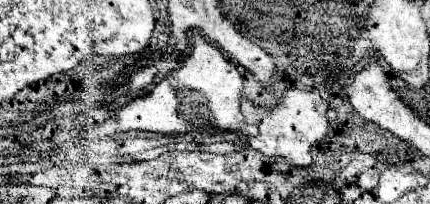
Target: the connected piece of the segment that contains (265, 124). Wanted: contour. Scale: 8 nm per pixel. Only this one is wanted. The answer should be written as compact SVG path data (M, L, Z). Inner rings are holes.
M326 85L308 89L308 91L288 87L282 91L280 101L274 107L260 107L260 105L254 105L252 101L248 101L246 97L242 97L242 113L244 113L246 121L258 125L258 129L260 129L260 133L256 137L250 137L250 145L254 149L262 151L264 155L286 157L298 167L310 165L312 163L310 147L316 141L324 139L324 135L328 131L328 119L326 119L328 97L330 97L330 89Z

